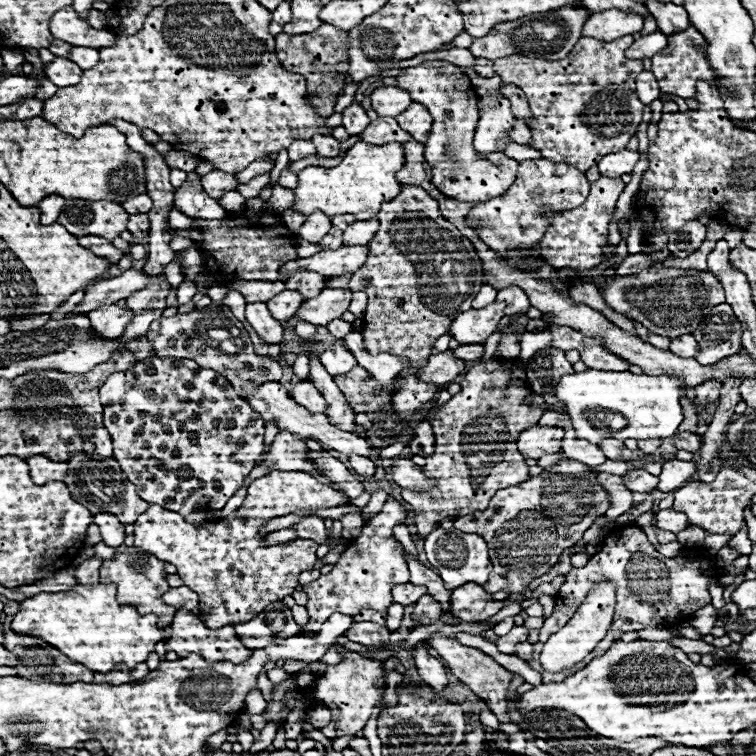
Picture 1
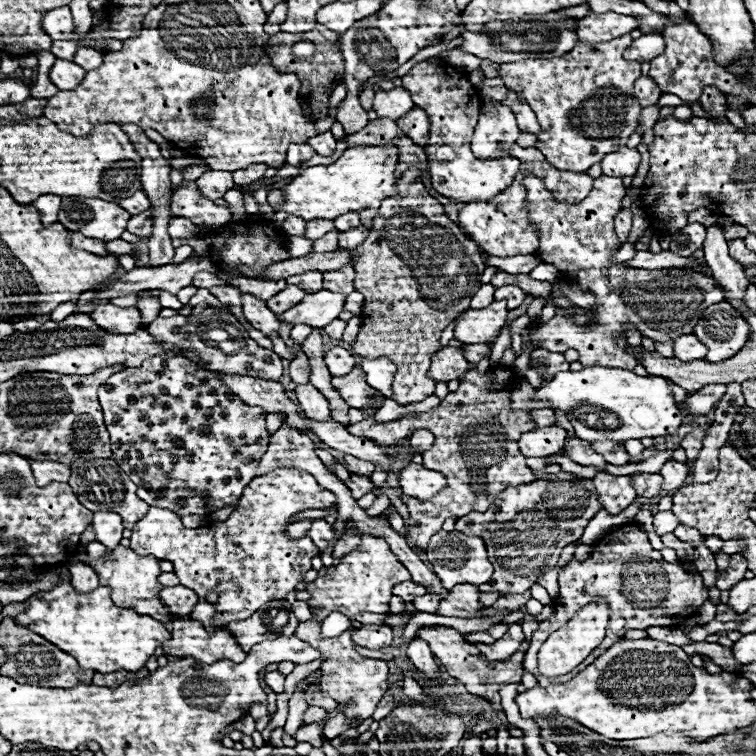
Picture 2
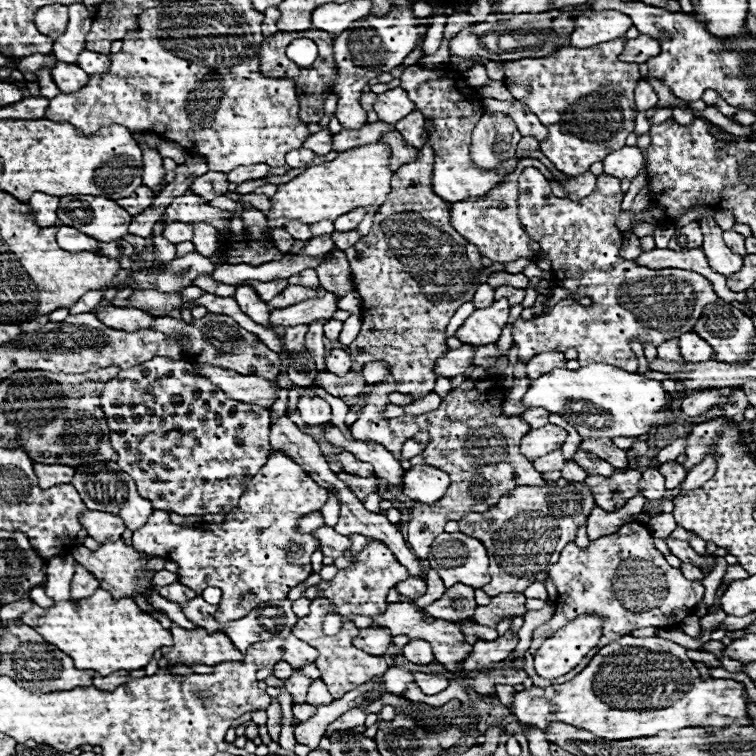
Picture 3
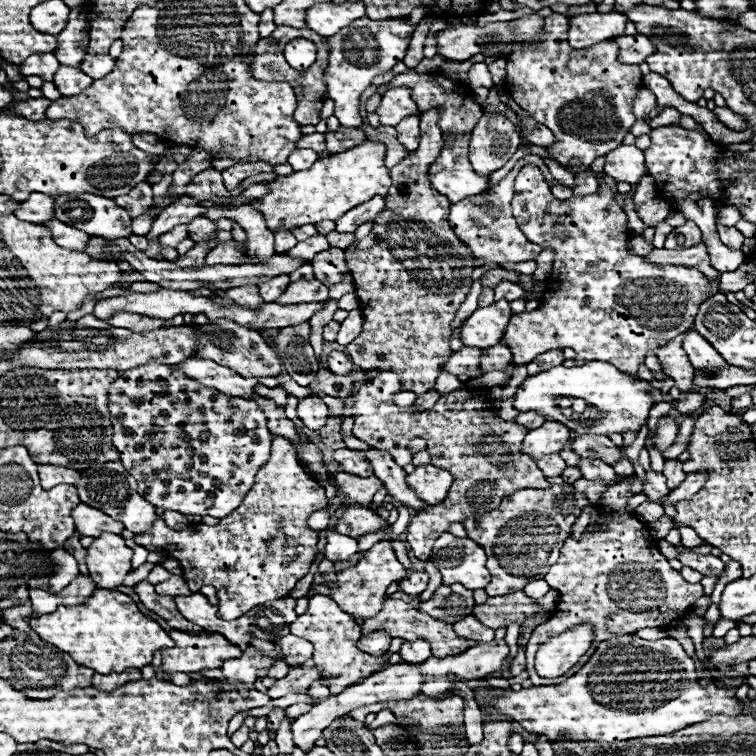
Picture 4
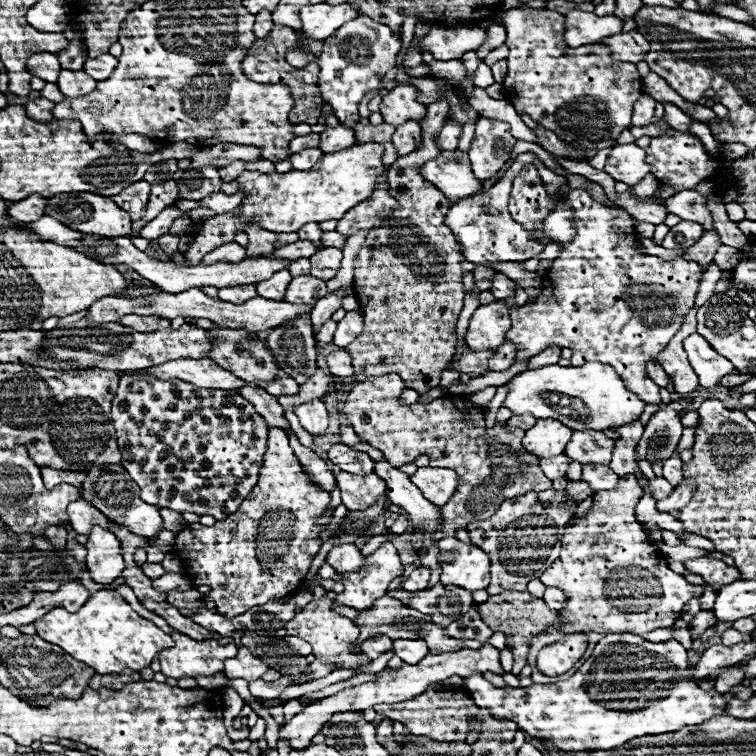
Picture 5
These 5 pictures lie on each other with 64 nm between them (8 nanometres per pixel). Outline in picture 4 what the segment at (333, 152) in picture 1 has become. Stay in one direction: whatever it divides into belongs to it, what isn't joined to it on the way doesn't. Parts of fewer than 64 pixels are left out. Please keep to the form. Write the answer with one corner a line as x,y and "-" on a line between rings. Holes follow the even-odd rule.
316,132
316,134
306,134
300,138
300,142
296,142
296,148
310,148
310,150
316,150
316,152
324,152
324,134

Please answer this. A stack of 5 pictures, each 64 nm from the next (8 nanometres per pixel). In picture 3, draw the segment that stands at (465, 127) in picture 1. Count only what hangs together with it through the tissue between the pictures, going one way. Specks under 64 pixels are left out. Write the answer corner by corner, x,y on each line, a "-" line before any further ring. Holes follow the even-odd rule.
408,66
400,74
400,86
408,92
408,96
416,102
416,108
432,118
432,148
434,148
434,174
432,188
446,202
460,202
468,198
478,198
488,194
492,186
504,180
518,164
518,160
508,160
500,170
476,170
470,160
470,134
472,126
476,126
482,110
482,102
472,86
460,76
454,68
436,68
428,70
422,66

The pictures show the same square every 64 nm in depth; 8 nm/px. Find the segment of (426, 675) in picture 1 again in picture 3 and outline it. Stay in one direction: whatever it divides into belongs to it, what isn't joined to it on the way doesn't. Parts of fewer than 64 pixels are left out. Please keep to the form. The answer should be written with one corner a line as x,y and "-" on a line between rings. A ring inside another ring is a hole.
410,640
404,648
402,648
402,654
408,662
414,662
414,664
430,664
434,662
434,656
432,656
432,648
426,640

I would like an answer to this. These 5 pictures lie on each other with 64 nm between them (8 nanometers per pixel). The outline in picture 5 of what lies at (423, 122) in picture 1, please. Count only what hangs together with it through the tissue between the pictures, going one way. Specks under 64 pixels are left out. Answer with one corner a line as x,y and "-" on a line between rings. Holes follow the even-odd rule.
406,122
404,126
396,126
396,132
392,136
392,144
398,152
398,156
406,156
414,152
422,142
422,130
418,122

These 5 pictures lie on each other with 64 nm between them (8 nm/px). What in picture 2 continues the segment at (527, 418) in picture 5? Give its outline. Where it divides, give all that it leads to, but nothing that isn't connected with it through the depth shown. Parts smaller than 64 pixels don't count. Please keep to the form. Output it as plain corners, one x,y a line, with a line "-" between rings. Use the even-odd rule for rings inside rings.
536,408
530,412
530,418
536,426
552,426
554,424
554,410
548,408

